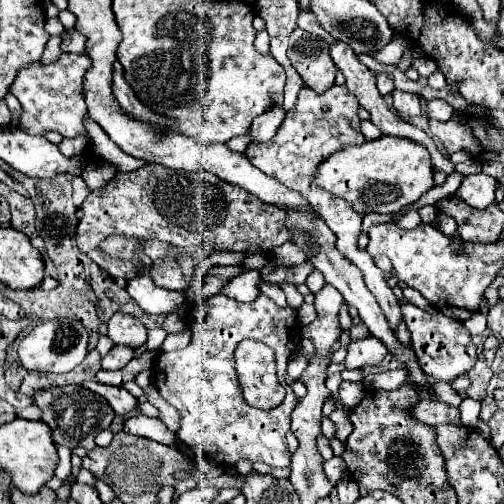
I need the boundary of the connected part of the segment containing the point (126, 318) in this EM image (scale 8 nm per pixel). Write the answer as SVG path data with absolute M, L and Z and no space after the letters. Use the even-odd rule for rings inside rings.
M118 311L108 321L108 337L114 341L114 345L136 349L146 343L146 327L136 317Z

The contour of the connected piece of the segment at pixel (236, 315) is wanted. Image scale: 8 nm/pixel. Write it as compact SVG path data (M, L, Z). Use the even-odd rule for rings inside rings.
M218 293L210 299L201 301L193 308L190 315L192 318L190 345L180 351L170 351L170 353L162 351L156 357L156 363L152 369L154 385L158 387L160 395L180 413L180 429L176 433L178 439L190 447L202 449L218 465L236 465L238 461L248 459L248 461L262 461L272 467L290 469L292 455L286 445L286 431L290 429L290 413L296 405L296 395L284 379L284 369L287 368L290 355L296 349L294 343L300 343L298 321L294 317L294 311L290 307L286 307L286 309L278 307L268 297L258 297L252 303L238 303L238 301L228 299ZM244 339L254 339L254 341L266 343L276 353L277 377L286 390L286 399L274 409L264 411L264 409L250 407L242 397L242 389L240 389L240 383L236 377L236 367L234 367L234 351L236 351L236 345Z

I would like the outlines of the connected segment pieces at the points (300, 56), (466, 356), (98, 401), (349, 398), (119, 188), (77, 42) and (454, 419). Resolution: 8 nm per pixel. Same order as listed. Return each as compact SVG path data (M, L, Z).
M300 27L290 35L288 59L292 67L306 79L306 85L318 93L328 91L334 85L336 67L328 53L328 43Z
M400 301L400 311L402 319L412 335L412 347L418 357L418 363L426 375L430 375L436 381L446 381L450 383L458 375L468 373L474 363L476 363L476 345L472 343L472 337L468 335L466 329L456 319L450 319L442 313L426 313L418 309L410 301Z
M64 385L64 387L42 389L42 391L36 391L32 399L42 411L42 421L50 425L54 443L66 445L70 449L74 449L74 447L84 447L86 451L94 449L96 447L94 437L102 429L108 429L112 419L114 419L114 411L110 411L110 405L100 395L86 391L80 385Z
M344 381L340 385L340 399L342 399L342 403L348 409L356 407L364 399L364 395L366 395L366 389L364 389L362 383L348 383L348 381Z
M148 163L132 173L116 173L106 187L92 191L82 203L76 239L78 249L112 277L134 279L138 269L132 263L114 263L114 259L106 259L98 251L98 243L110 233L158 239L176 247L180 251L178 257L164 257L154 269L150 269L154 283L168 291L180 291L180 285L186 285L186 275L194 273L188 265L192 263L196 267L214 253L270 253L274 247L292 241L292 233L286 227L286 213L278 207L270 207L268 203L254 199L248 191L242 191L206 171L174 171L158 163Z
M76 29L64 31L62 33L62 45L60 45L60 49L64 53L84 53L86 51L86 41L88 39L80 31L76 31Z
M428 397L420 399L410 409L410 417L418 419L420 423L426 423L426 425L442 425L442 423L458 425L460 423L458 407L450 407L442 401L434 401L434 399L428 399Z

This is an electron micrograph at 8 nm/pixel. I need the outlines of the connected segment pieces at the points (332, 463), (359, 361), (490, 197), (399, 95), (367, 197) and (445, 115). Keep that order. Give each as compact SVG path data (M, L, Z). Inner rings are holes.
M334 456L324 462L323 470L328 480L335 485L346 474L347 468L342 458Z
M368 337L362 341L352 341L348 345L348 355L346 355L344 365L350 371L368 369L368 367L376 367L386 355L388 355L386 345L380 343L380 339Z
M478 173L478 175L466 175L460 189L456 191L462 201L466 201L470 207L476 209L486 209L488 205L494 203L494 193L496 193L498 181L490 175Z
M394 89L392 97L394 97L394 109L396 109L396 113L402 119L406 119L406 117L418 117L422 113L422 109L420 109L420 97L418 95Z
M380 137L358 147L344 147L322 161L314 173L314 185L338 195L360 215L368 213L398 213L406 205L416 203L428 189L434 187L434 169L430 153L410 141L398 137Z
M434 99L434 101L428 101L428 107L426 107L426 113L428 113L428 119L436 119L436 121L448 121L454 113L452 105L448 105L446 101L442 99Z

